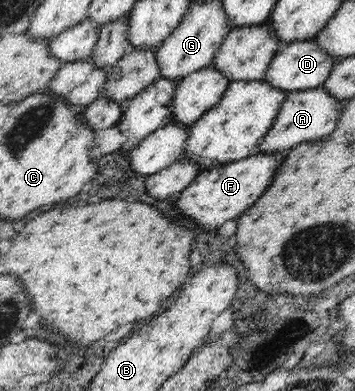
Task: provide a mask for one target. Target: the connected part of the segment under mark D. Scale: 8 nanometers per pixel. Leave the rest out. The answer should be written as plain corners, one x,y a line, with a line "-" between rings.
315,37
289,41
271,60
269,70
265,72
265,79
269,83
273,83
275,87
285,89
287,92
309,90
323,85
338,61
335,55
331,55
329,51
325,51
319,45
319,41

